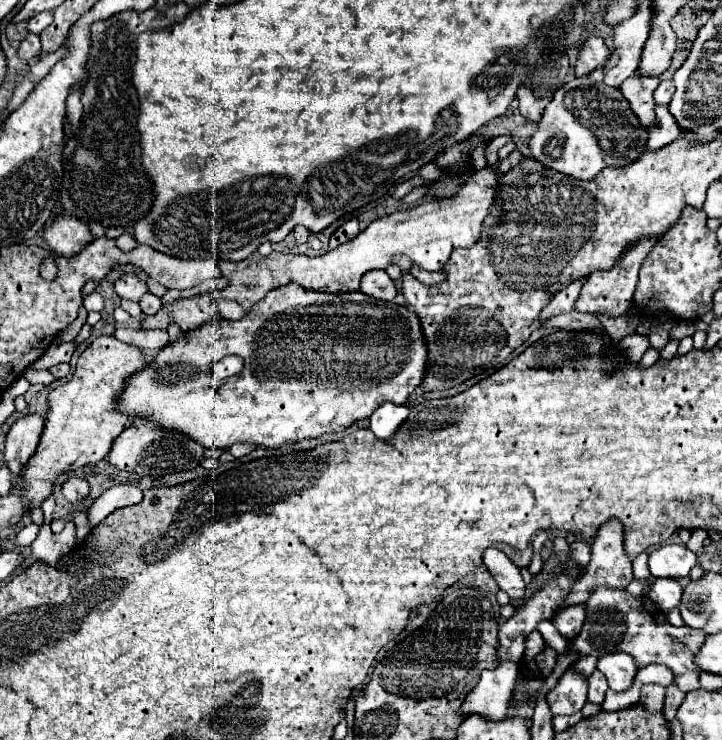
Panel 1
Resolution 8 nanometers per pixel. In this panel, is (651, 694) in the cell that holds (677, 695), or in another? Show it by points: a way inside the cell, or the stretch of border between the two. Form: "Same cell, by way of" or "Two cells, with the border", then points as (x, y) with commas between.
Two cells, with the border (663, 713), (666, 687)

